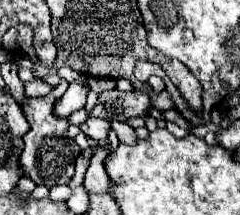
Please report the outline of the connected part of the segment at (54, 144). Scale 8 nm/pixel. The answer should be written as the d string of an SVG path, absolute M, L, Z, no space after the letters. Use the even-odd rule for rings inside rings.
M62 78L60 84L50 90L50 94L40 96L40 98L26 96L22 102L22 112L30 124L30 132L24 134L24 150L20 156L20 166L24 168L24 176L32 178L36 184L46 184L48 188L56 184L66 184L72 178L74 164L80 154L78 144L66 136L68 126L70 126L68 118L58 118L54 114L54 104L58 98L62 98L66 88L68 88L68 80Z

